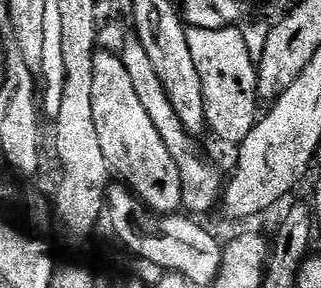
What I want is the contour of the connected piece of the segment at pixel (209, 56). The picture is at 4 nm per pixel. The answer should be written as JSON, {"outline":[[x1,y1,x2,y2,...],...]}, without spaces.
{"outline":[[236,26,220,28,219,31,208,31,206,28,186,30,191,59,201,79,208,130,233,145,240,145,259,120,256,62,241,31]]}

